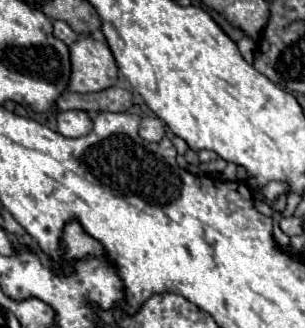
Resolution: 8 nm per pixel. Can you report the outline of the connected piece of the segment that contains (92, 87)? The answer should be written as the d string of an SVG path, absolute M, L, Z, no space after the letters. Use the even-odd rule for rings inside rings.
M79 37L71 47L69 91L95 93L117 83L117 63L107 43Z

